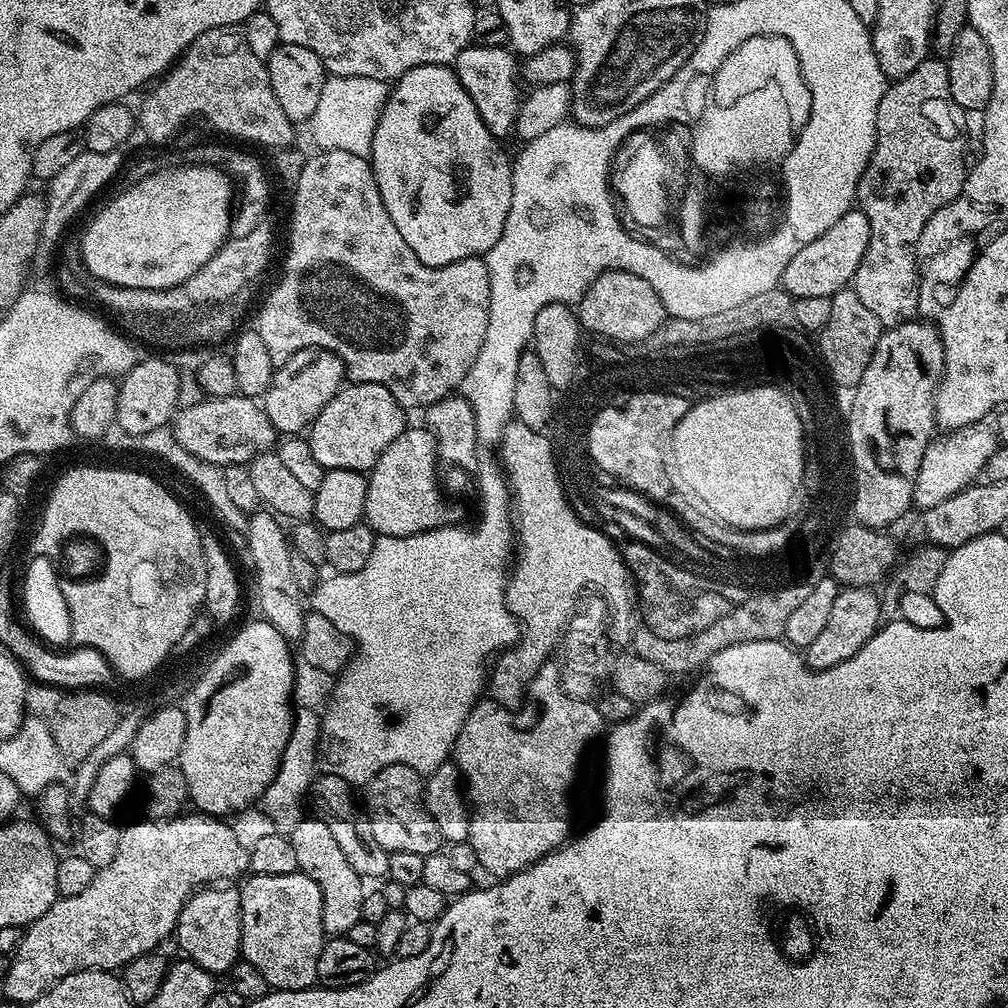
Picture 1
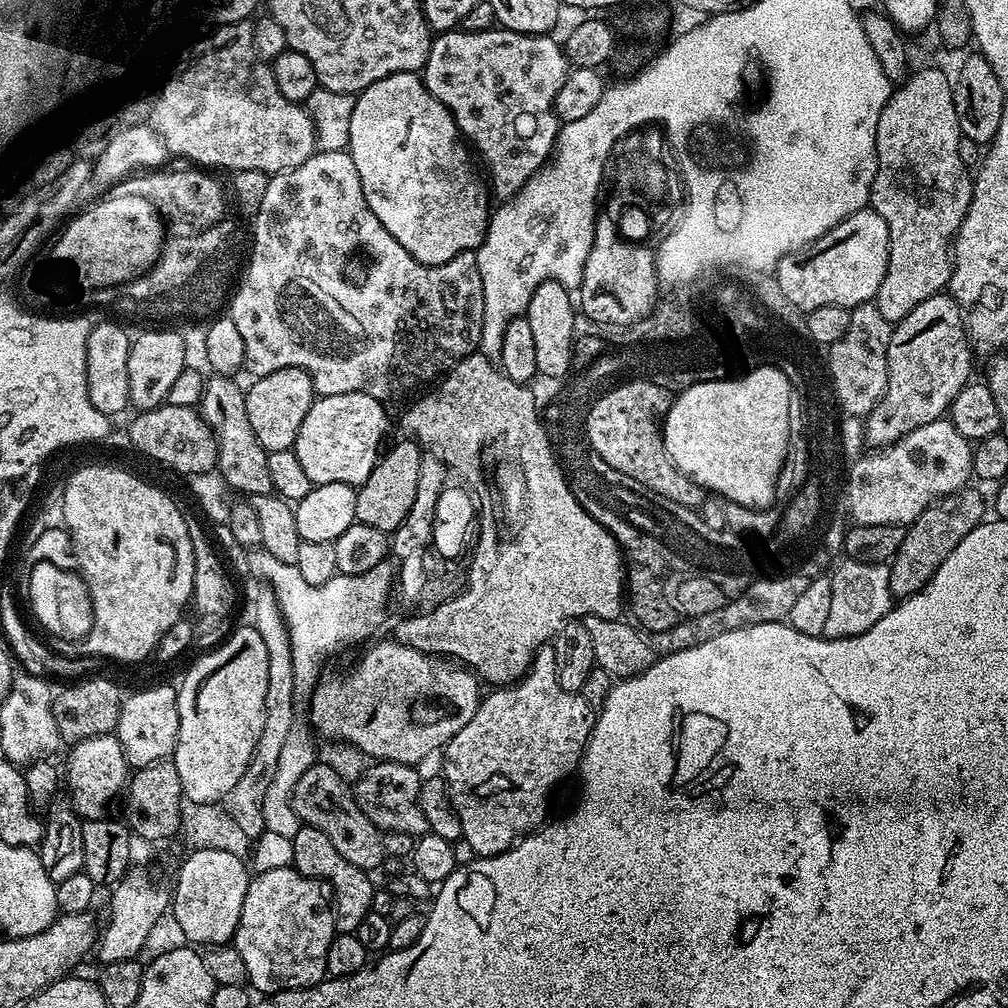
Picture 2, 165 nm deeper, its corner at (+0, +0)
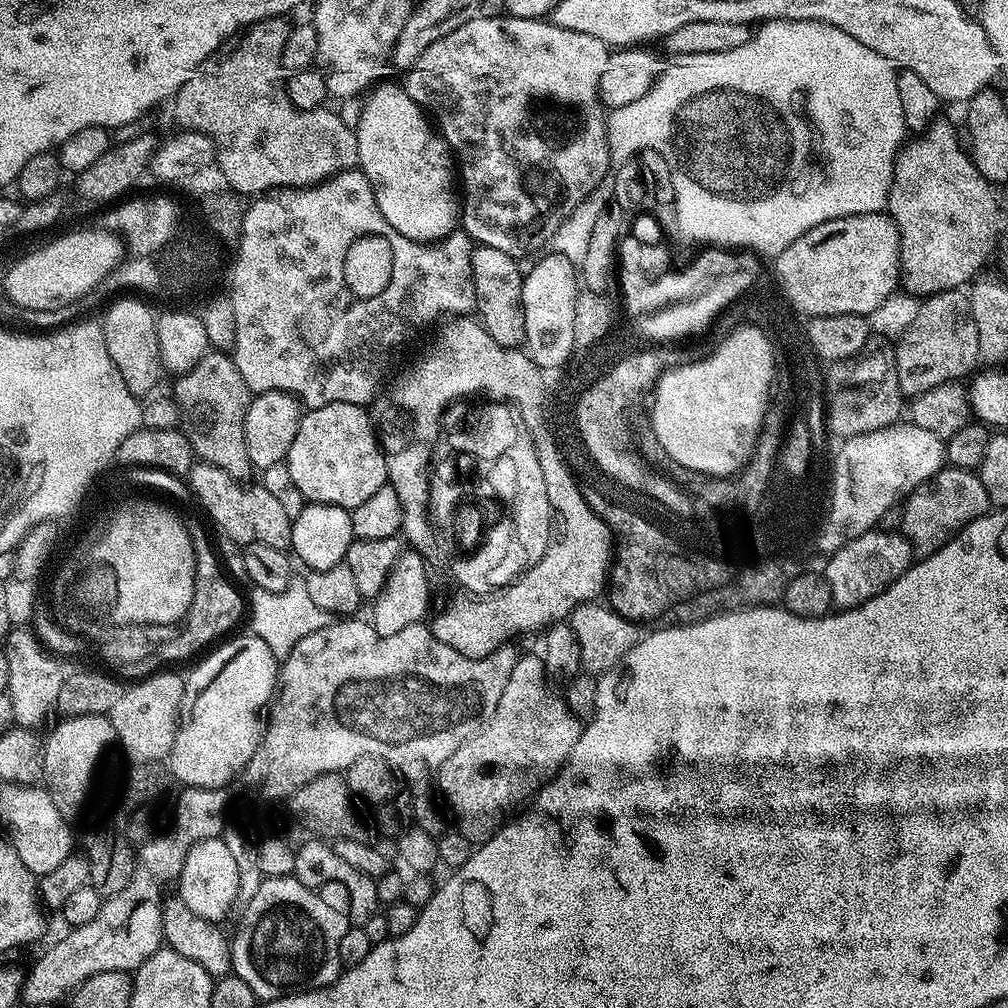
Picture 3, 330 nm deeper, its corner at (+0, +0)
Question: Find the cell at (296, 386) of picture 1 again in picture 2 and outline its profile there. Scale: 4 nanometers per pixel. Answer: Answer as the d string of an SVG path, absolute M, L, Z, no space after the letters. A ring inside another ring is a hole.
M287 368L261 376L255 383L246 392L246 414L258 442L267 453L292 448L306 414L310 414L313 401L318 396L312 376L301 368Z

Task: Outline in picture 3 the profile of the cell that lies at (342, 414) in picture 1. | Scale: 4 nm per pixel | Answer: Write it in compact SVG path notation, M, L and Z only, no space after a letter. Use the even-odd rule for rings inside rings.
M334 402L330 406L305 411L300 417L298 434L294 434L294 446L290 446L286 463L290 478L294 478L294 486L302 490L305 501L313 504L342 506L351 510L362 506L370 494L375 494L383 484L388 483L384 449L380 447L372 417L361 405L350 402Z

